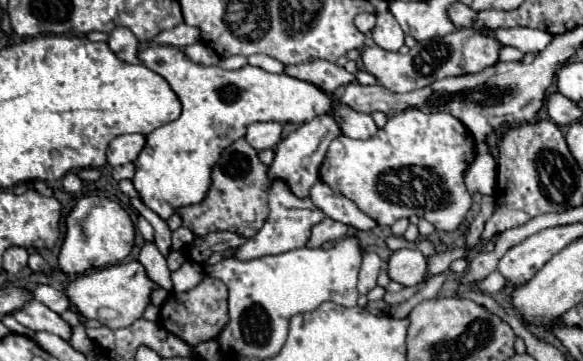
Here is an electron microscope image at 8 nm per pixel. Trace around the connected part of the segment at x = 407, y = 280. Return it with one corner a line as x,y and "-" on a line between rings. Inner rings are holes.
403,248
391,254
387,264
389,278
403,286
417,286
425,280
427,258
417,248

